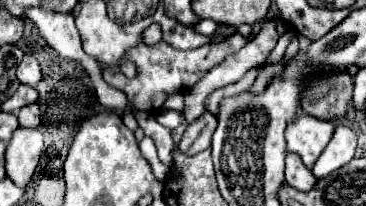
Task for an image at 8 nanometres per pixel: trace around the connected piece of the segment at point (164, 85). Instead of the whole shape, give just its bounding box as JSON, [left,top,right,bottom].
[102,33,250,113]

